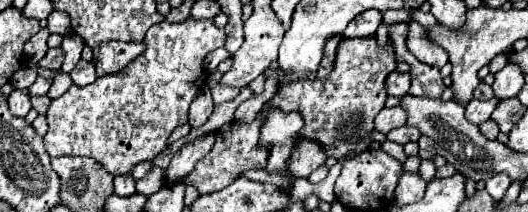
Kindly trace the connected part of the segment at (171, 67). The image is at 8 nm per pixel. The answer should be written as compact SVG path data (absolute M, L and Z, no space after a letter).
M187 18L185 22L171 24L167 20L153 24L145 34L145 50L129 62L127 70L121 74L111 74L97 78L89 86L71 86L63 96L51 102L47 110L49 132L43 142L51 158L57 156L89 156L95 158L105 170L113 176L129 174L135 164L143 160L153 160L159 152L167 148L167 138L171 132L187 124L187 112L193 98L199 94L199 88L205 82L203 58L225 44L225 30L217 28L213 20L195 20Z

